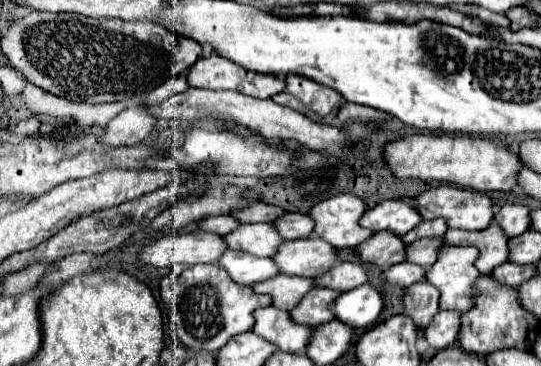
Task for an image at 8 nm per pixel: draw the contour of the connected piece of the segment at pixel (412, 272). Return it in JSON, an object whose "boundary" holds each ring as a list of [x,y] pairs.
{"boundary":[[[400,262],[400,264],[394,264],[388,270],[384,270],[382,276],[388,284],[394,284],[398,288],[408,288],[408,286],[424,280],[424,274],[426,274],[426,268],[408,264],[408,262]]]}

